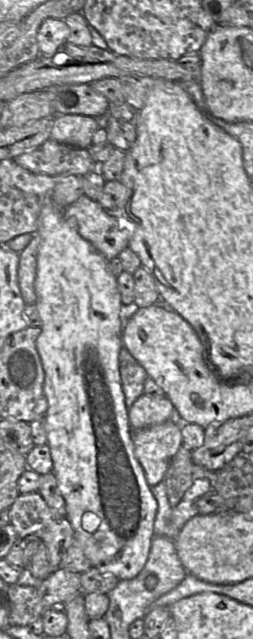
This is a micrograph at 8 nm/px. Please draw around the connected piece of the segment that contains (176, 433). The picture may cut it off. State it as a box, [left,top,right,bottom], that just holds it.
[133,420,182,486]

